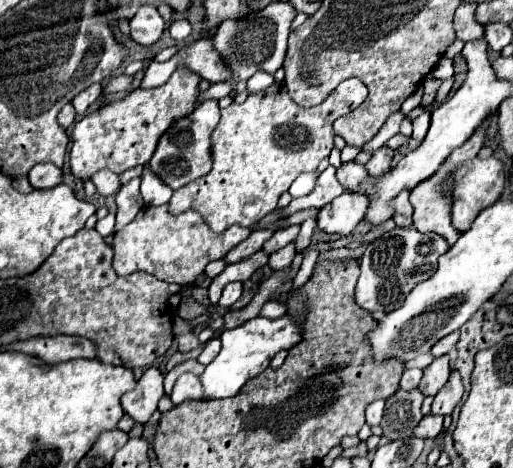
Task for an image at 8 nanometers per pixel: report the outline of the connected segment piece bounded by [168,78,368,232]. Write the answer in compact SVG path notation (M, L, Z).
M348 78L340 82L340 86L322 104L312 108L298 106L284 90L284 84L278 84L278 82L274 82L270 88L262 92L248 94L246 102L242 104L232 102L228 108L222 110L222 118L212 134L212 158L214 158L212 172L174 192L172 200L168 202L170 214L196 210L202 214L204 222L214 232L224 232L234 224L252 228L264 216L276 210L276 202L280 194L290 188L290 184L298 178L298 174L314 172L318 164L324 158L328 158L328 154L334 148L334 136L336 136L332 130L334 120L358 108L366 100L366 96L368 96L368 88L358 78Z

